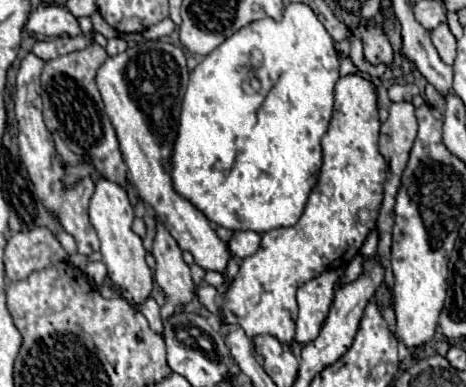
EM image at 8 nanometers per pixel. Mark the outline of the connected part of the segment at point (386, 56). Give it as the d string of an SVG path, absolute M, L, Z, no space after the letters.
M367 24L367 26L353 26L353 36L363 42L365 60L371 64L389 64L393 60L393 50L383 26Z

